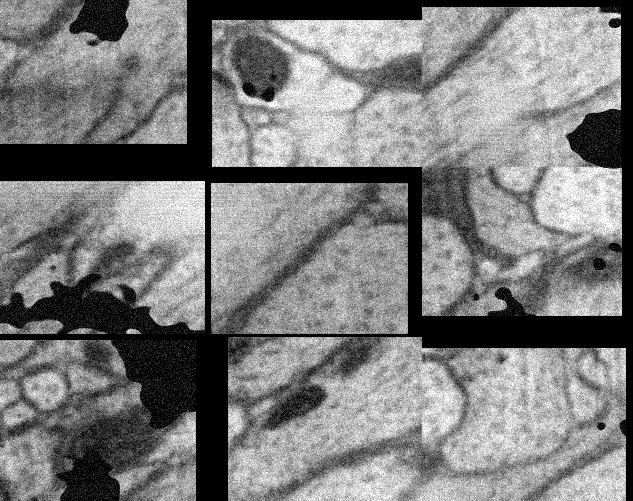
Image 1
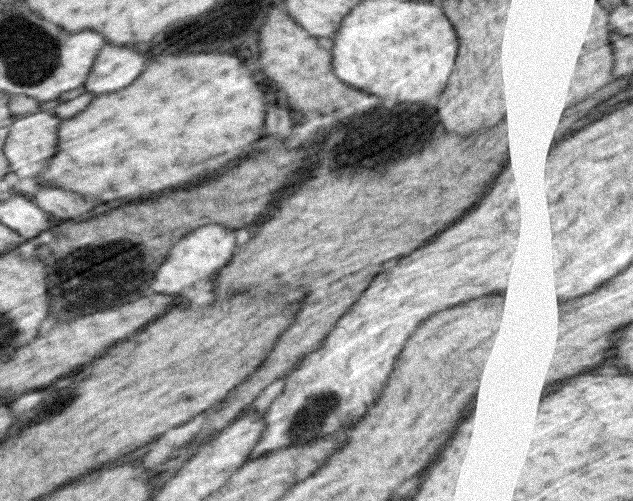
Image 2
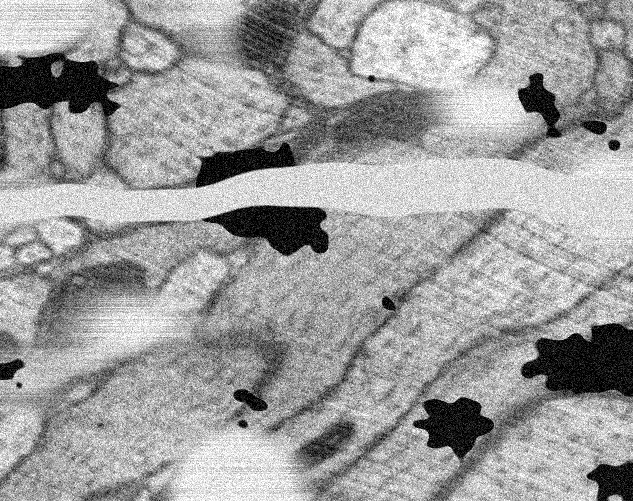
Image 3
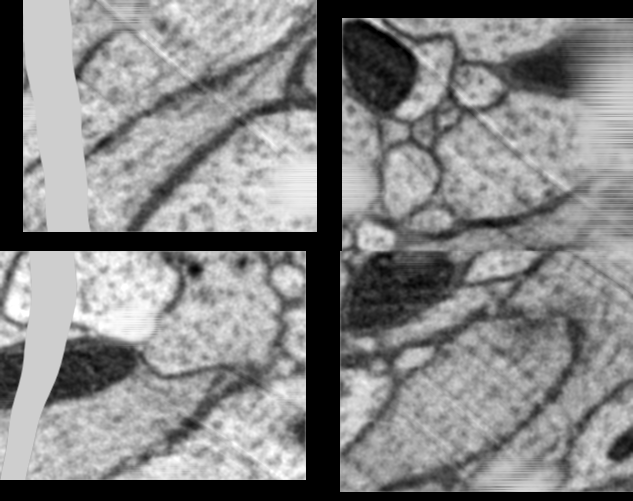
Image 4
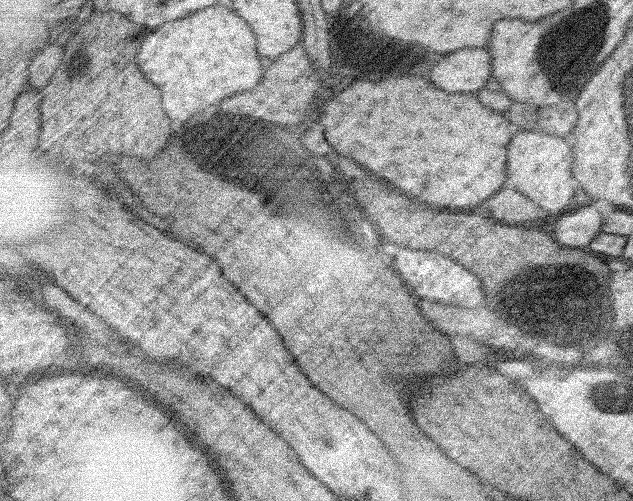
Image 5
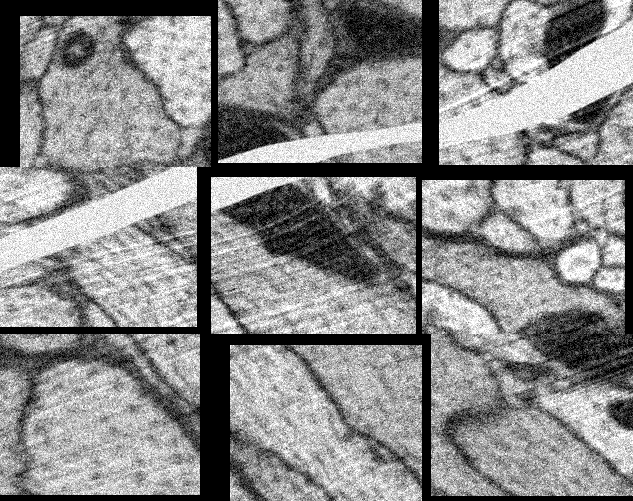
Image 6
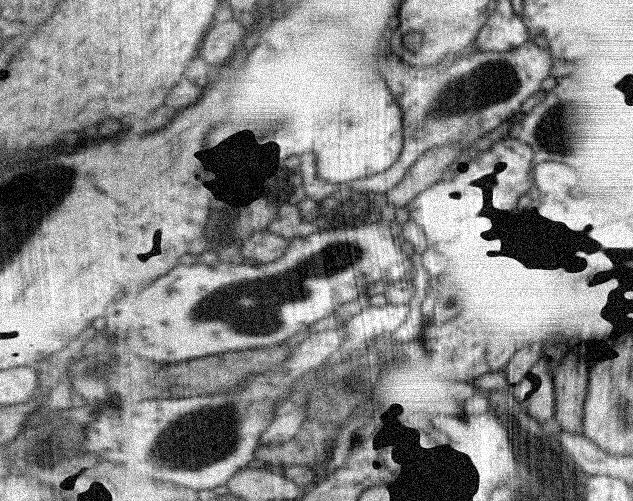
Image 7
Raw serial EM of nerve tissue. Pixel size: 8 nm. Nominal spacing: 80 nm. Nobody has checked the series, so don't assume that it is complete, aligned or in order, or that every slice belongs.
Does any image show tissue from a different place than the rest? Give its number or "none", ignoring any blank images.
7

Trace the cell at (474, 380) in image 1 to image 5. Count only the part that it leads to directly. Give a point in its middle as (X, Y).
(96, 104)

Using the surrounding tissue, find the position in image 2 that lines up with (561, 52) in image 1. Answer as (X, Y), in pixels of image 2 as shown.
(587, 205)

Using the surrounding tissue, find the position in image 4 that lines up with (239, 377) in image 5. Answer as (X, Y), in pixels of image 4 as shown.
(122, 112)

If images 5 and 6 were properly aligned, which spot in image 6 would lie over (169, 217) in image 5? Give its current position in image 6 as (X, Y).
(169, 228)

